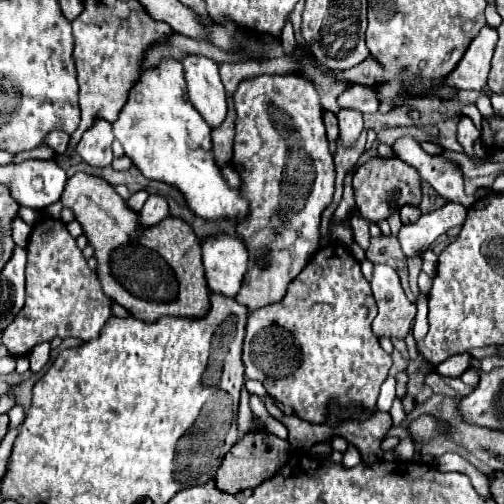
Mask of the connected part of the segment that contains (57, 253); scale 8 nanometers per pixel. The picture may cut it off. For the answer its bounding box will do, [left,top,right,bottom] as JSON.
[3,215,111,355]

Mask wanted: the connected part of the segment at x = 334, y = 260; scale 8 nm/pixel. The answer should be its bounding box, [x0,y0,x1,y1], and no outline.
[243,241,391,423]

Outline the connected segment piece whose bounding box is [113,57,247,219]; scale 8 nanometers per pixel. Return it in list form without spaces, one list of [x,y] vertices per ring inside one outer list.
[[[165,57],[153,69],[139,75],[131,87],[127,103],[123,105],[113,133],[121,141],[125,155],[129,155],[137,169],[147,179],[165,181],[183,191],[191,211],[203,219],[221,219],[247,215],[247,203],[237,189],[229,189],[215,165],[211,149],[211,127],[191,105],[185,91],[183,65],[177,59]]]

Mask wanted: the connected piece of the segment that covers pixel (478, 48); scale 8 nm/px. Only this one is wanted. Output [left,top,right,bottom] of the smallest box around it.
[445,25,497,89]

